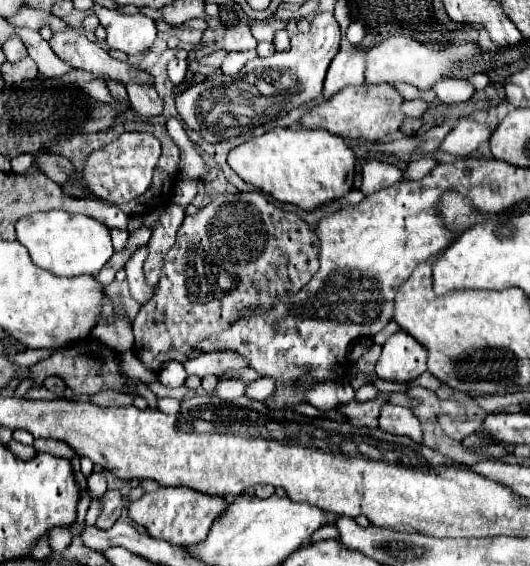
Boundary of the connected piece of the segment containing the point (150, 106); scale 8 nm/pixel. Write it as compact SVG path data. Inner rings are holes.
M130 81L126 91L132 109L142 117L154 117L162 113L162 99L156 97L156 89L152 85L138 85L136 81Z

